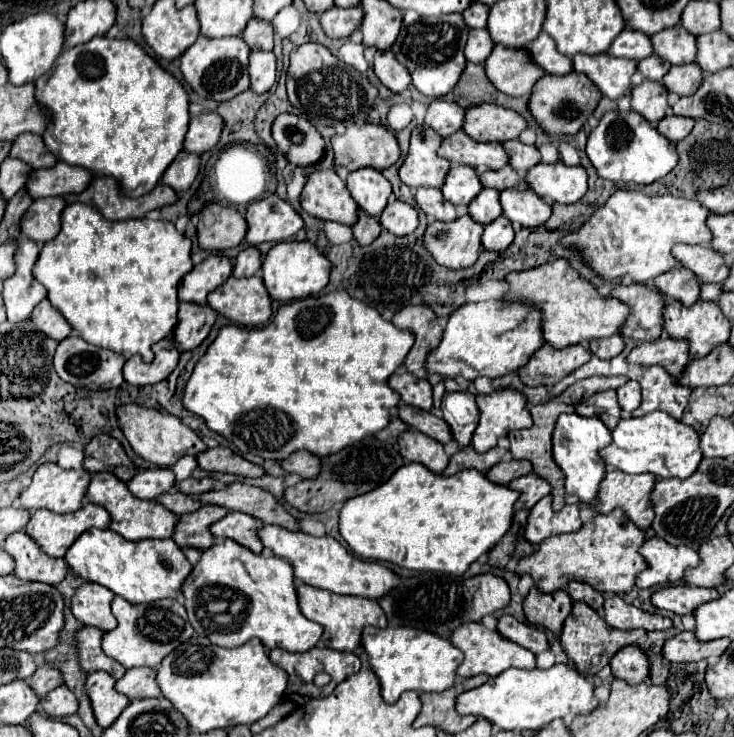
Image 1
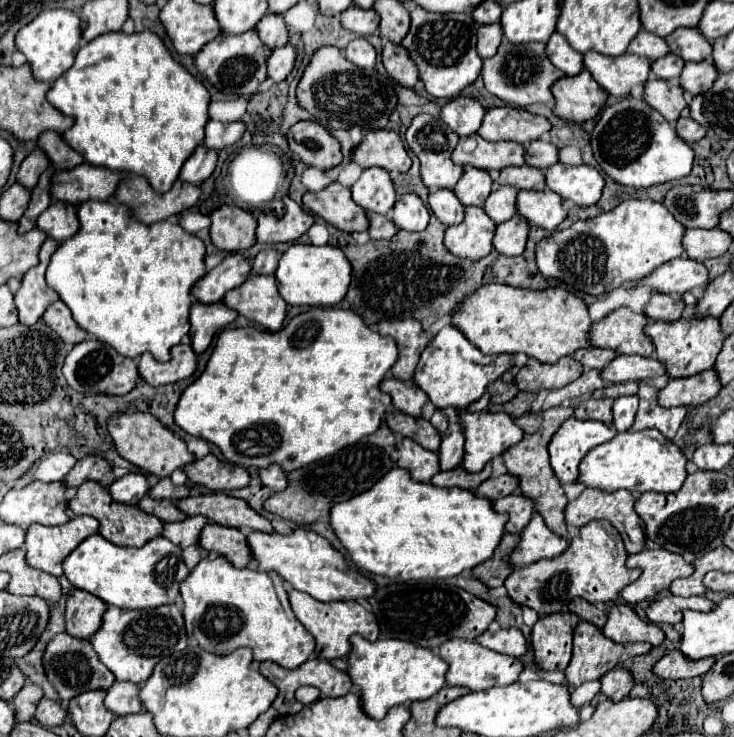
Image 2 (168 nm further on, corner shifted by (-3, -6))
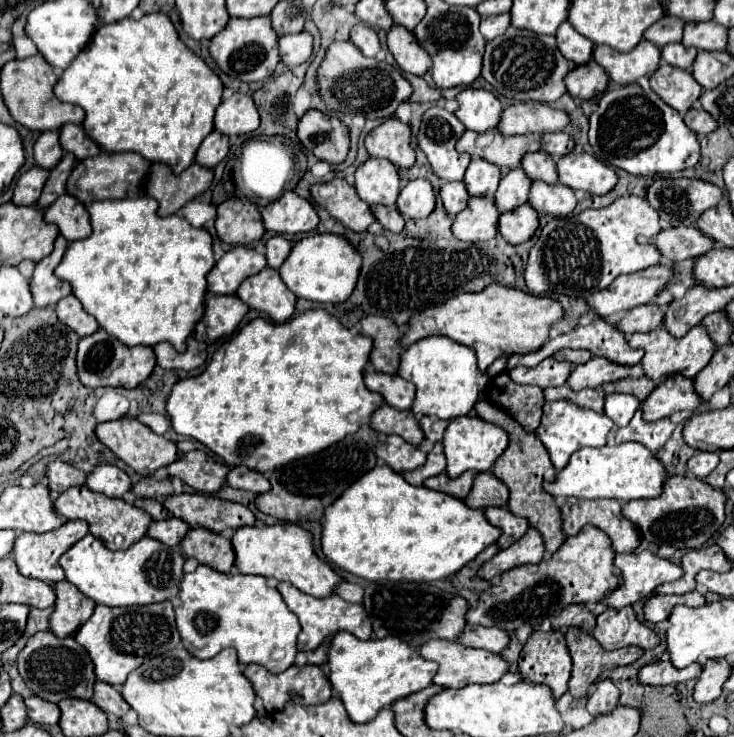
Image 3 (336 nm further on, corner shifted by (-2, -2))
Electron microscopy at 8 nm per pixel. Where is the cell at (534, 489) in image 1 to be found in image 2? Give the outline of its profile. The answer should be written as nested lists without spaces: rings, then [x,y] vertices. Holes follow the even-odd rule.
[[[509,494],[495,502],[497,512],[507,512],[509,520],[505,524],[507,532],[521,534],[533,514],[533,500],[525,498],[525,494]]]

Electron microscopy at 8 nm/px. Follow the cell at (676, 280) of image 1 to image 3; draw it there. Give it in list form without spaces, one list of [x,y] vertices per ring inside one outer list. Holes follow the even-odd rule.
[[[644,304],[636,306],[634,310],[628,310],[626,316],[616,324],[616,328],[624,336],[632,336],[636,332],[650,332],[662,326],[664,322],[664,312],[656,304]]]

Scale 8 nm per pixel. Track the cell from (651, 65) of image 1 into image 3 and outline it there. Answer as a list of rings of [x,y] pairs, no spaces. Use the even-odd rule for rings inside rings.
[[[668,44],[662,48],[662,60],[684,70],[692,70],[696,54],[698,54],[696,48],[686,48],[682,44]]]

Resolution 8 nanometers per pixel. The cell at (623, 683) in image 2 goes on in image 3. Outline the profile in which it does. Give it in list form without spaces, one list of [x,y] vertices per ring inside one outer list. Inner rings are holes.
[[[600,680],[594,684],[586,700],[586,708],[594,718],[600,714],[610,714],[618,706],[618,698],[620,698],[618,688],[610,680]]]

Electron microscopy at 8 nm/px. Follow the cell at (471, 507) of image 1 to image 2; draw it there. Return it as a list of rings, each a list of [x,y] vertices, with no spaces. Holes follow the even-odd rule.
[[[393,468],[377,486],[359,494],[357,498],[339,502],[331,510],[331,526],[349,552],[357,568],[371,574],[397,578],[397,580],[431,580],[431,578],[453,578],[463,570],[471,570],[493,556],[501,536],[505,534],[505,514],[493,510],[493,502],[477,498],[471,490],[441,490],[433,484],[413,482],[409,470]]]

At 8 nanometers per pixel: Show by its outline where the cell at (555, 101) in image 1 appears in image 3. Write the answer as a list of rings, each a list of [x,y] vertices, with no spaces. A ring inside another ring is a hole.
[[[596,60],[576,66],[564,78],[568,92],[576,98],[582,98],[582,100],[592,100],[596,94],[602,94],[608,86],[608,80],[610,78],[608,78],[606,70]]]

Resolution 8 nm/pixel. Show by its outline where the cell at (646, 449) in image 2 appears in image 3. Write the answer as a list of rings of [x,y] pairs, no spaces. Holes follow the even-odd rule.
[[[628,442],[628,444],[602,446],[602,448],[580,448],[576,454],[572,454],[568,466],[558,472],[556,480],[552,484],[550,482],[544,484],[544,490],[554,498],[556,496],[584,498],[584,500],[614,498],[620,502],[630,502],[630,500],[660,496],[664,480],[666,480],[666,470],[656,460],[656,456],[642,444]]]

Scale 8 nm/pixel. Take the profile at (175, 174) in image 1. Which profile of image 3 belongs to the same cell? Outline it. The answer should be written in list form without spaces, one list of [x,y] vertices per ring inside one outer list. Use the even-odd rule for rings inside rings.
[[[212,132],[210,136],[206,136],[206,140],[202,142],[198,154],[196,154],[196,162],[208,168],[214,168],[218,162],[222,162],[226,158],[230,150],[230,136],[220,134],[220,132]]]

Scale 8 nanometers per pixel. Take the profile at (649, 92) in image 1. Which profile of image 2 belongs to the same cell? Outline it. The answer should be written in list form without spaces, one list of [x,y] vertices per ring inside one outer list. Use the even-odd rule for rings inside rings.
[[[647,80],[643,100],[649,102],[649,106],[653,106],[671,124],[677,122],[681,110],[687,106],[683,90],[677,84],[665,80]]]

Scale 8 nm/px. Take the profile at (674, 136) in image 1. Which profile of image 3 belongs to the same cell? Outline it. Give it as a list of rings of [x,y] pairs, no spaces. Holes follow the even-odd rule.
[[[694,106],[688,110],[688,114],[684,116],[684,122],[696,132],[696,134],[710,134],[718,128],[718,122],[702,108],[702,106]]]

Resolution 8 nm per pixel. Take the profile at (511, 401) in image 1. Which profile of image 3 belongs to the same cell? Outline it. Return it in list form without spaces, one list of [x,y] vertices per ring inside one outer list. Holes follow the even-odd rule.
[[[460,416],[456,420],[450,422],[448,430],[444,432],[444,454],[448,460],[446,466],[446,474],[448,478],[456,478],[466,470],[474,470],[474,472],[488,472],[492,468],[492,464],[496,462],[496,458],[500,458],[500,454],[506,450],[508,446],[508,432],[502,430],[496,424],[488,424],[476,416]]]

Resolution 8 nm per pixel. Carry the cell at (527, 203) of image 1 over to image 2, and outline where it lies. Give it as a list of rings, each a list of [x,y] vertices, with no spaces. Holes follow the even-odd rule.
[[[519,190],[517,194],[517,214],[525,218],[531,226],[545,228],[553,232],[567,216],[561,206],[561,198],[551,190]]]

